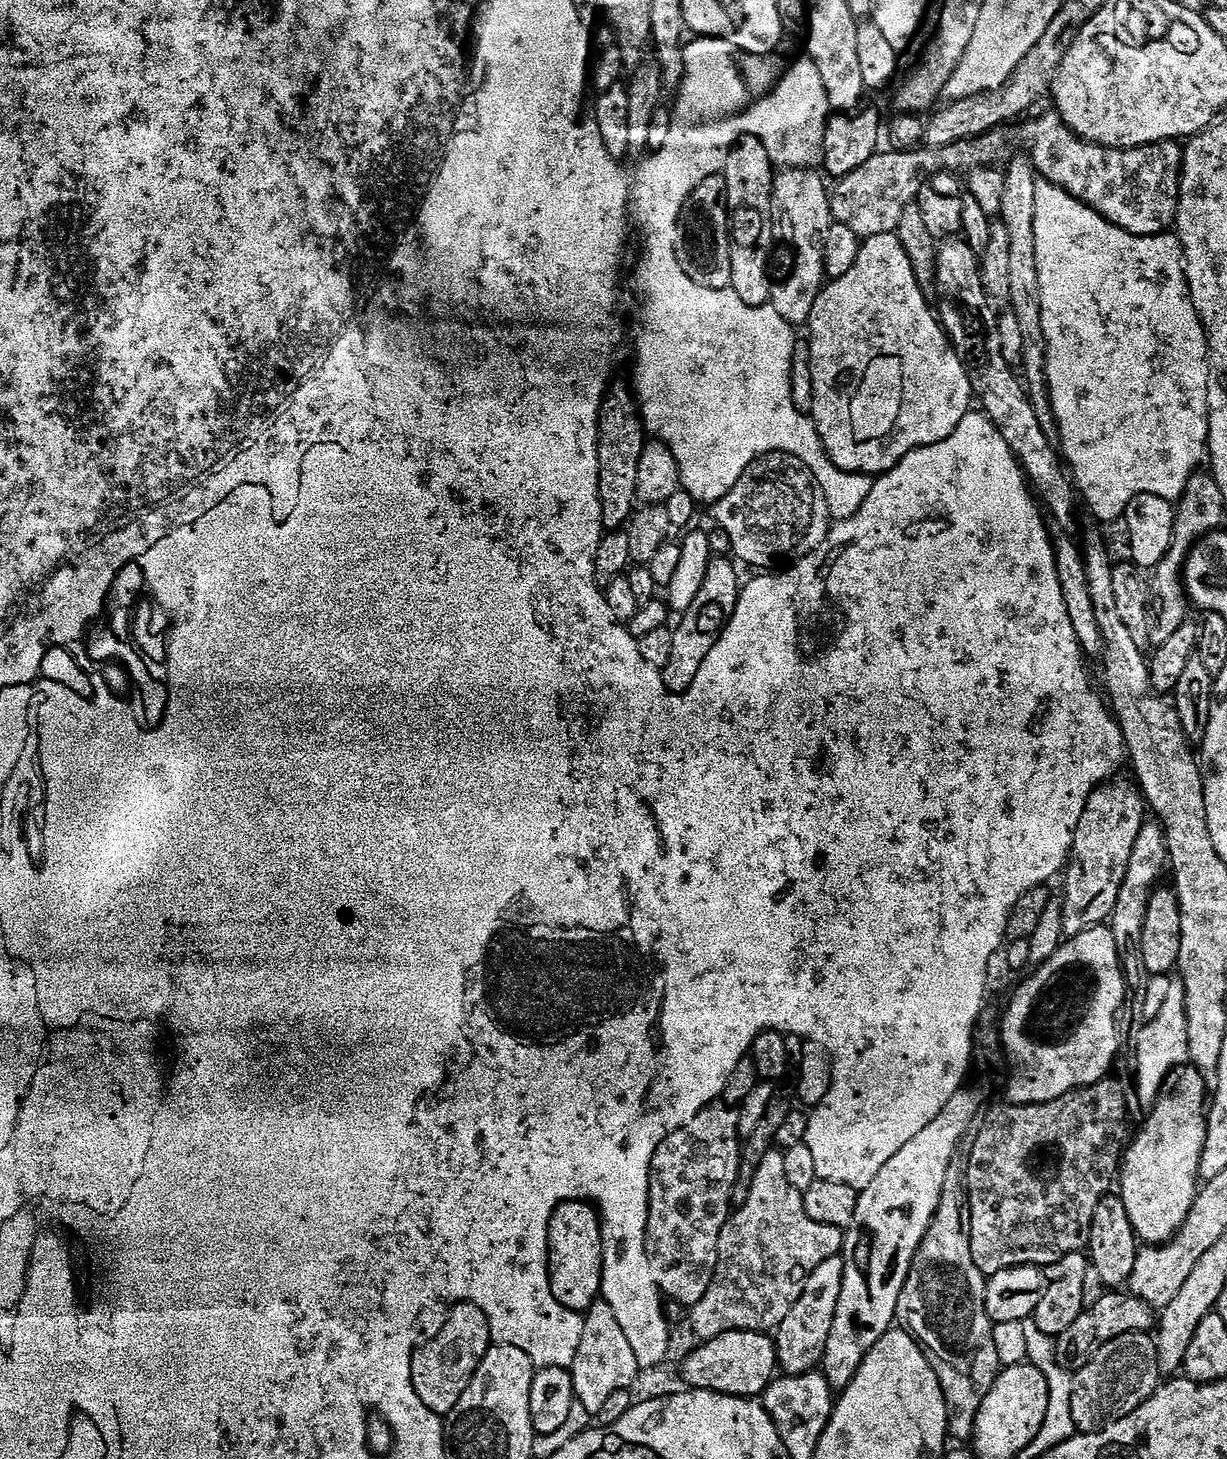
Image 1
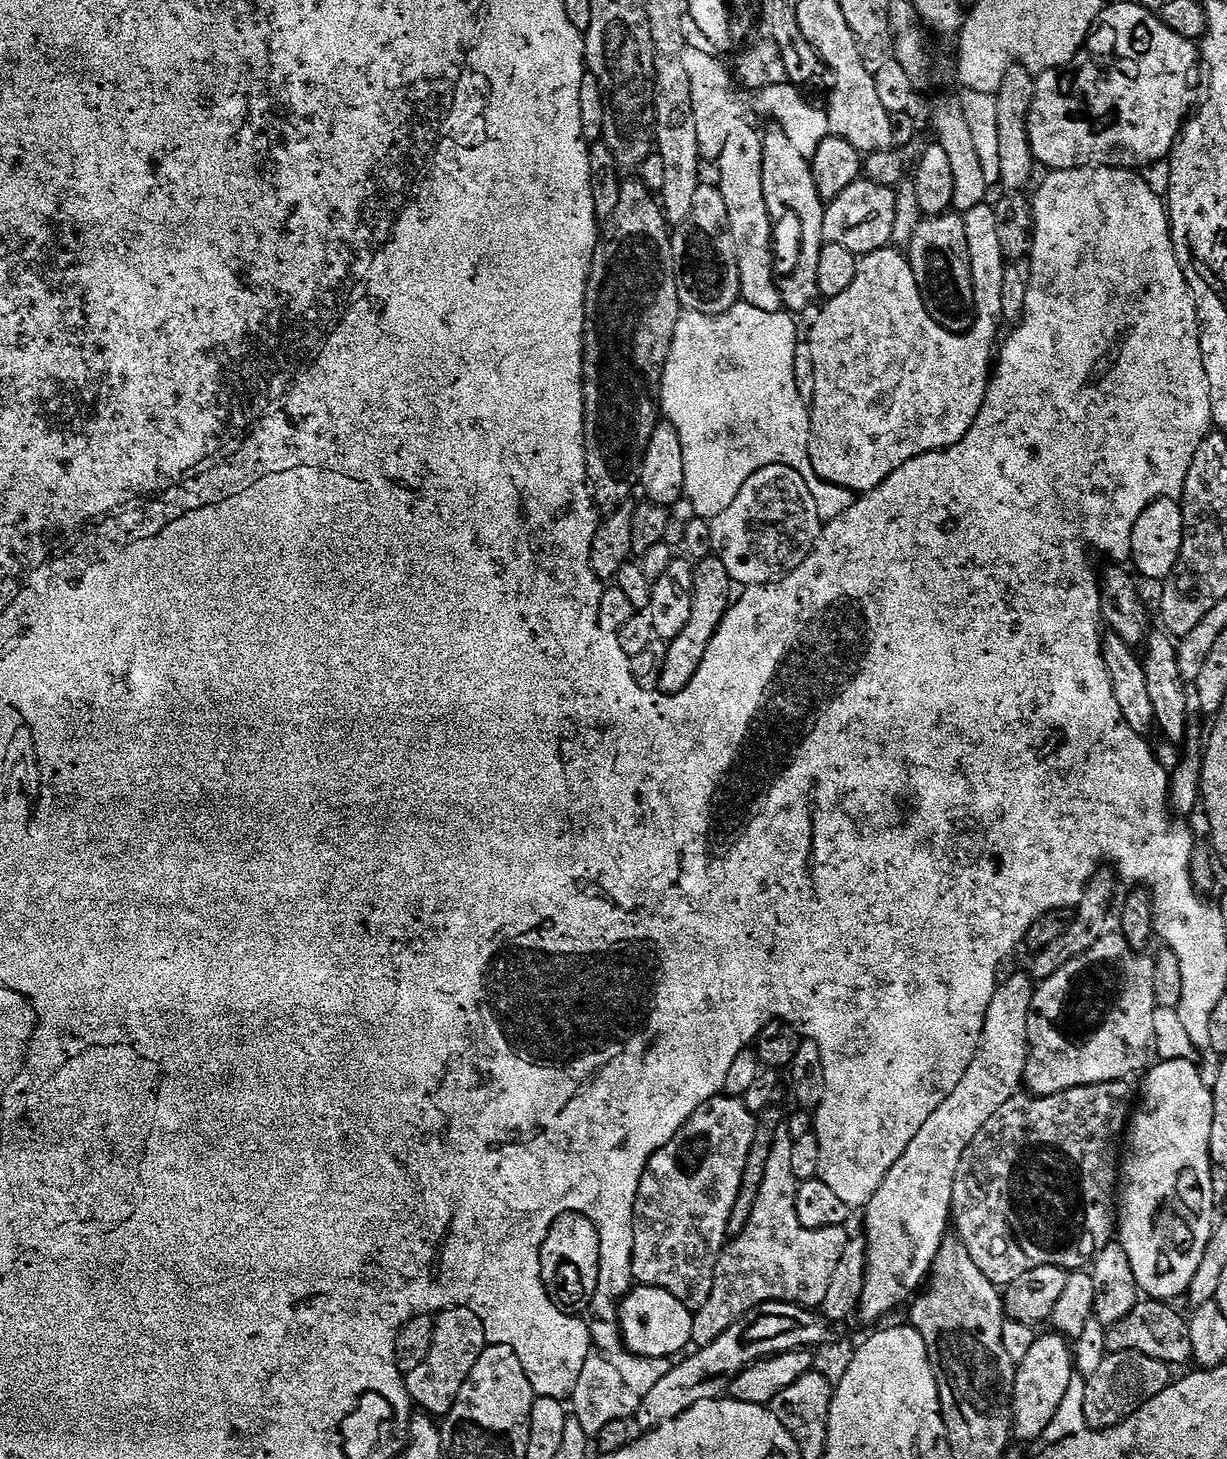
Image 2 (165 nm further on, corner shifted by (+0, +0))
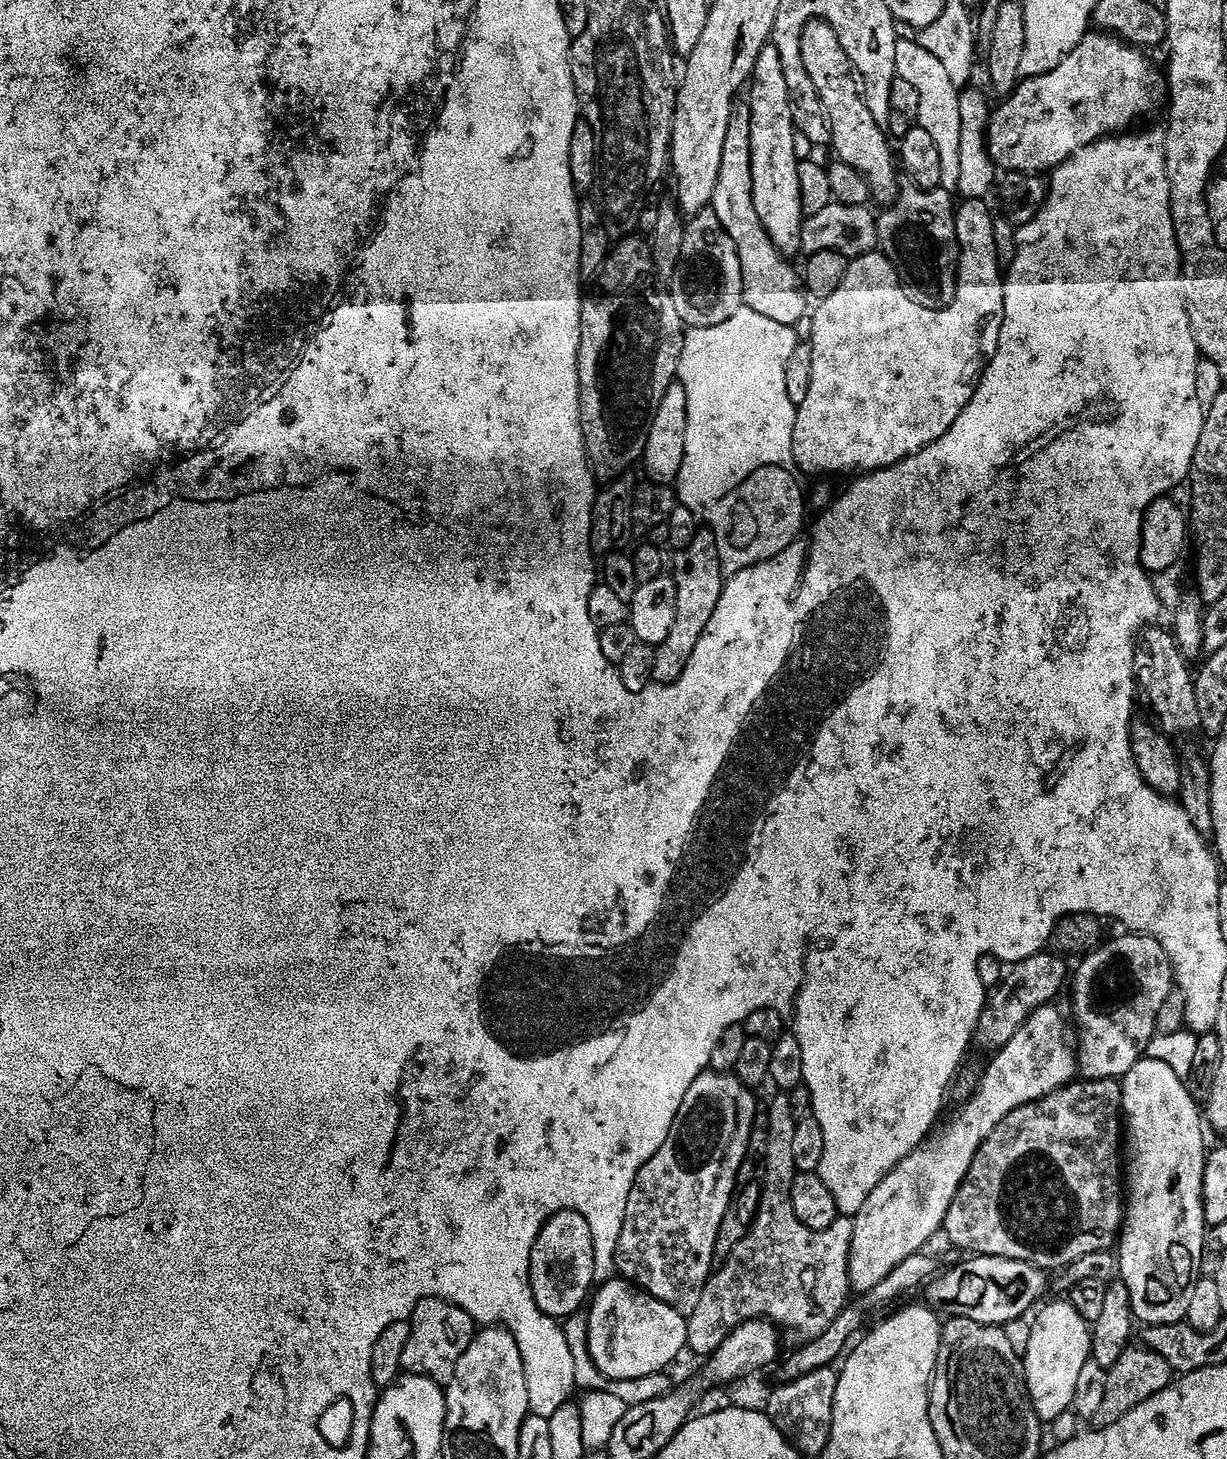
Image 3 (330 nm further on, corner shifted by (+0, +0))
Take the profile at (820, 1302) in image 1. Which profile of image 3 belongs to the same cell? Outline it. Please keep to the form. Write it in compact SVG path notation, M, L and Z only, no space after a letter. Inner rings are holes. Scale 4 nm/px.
M1050 1003L1030 1014L1018 1034L1014 1034L1014 1038L993 1055L996 1057L992 1065L980 1080L980 1092L965 1102L964 1109L953 1118L952 1125L941 1127L927 1143L915 1148L894 1171L878 1182L878 1186L874 1186L870 1198L862 1202L852 1220L854 1238L848 1255L848 1277L853 1293L874 1290L874 1286L883 1282L898 1262L906 1262L906 1258L925 1251L929 1247L927 1244L936 1235L941 1235L946 1214L982 1142L994 1134L1002 1118L1077 1079L1078 1052L1073 1037L1072 1040L1068 1037L1070 1020L1056 1007L1055 1003Z

